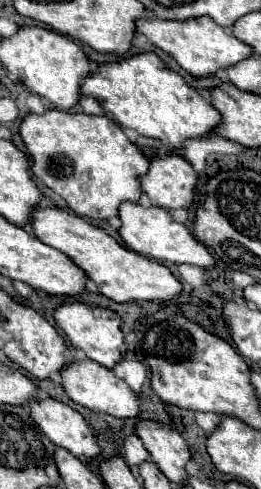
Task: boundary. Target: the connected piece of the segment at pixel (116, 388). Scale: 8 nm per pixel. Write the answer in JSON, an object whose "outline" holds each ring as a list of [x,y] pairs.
{"outline":[[[91,359],[71,363],[69,367],[61,371],[61,379],[63,379],[63,389],[69,395],[69,399],[95,413],[105,413],[105,415],[123,417],[123,419],[133,419],[141,413],[139,395],[123,379],[119,379],[113,371],[109,371],[107,367],[99,363],[93,363]]]}

